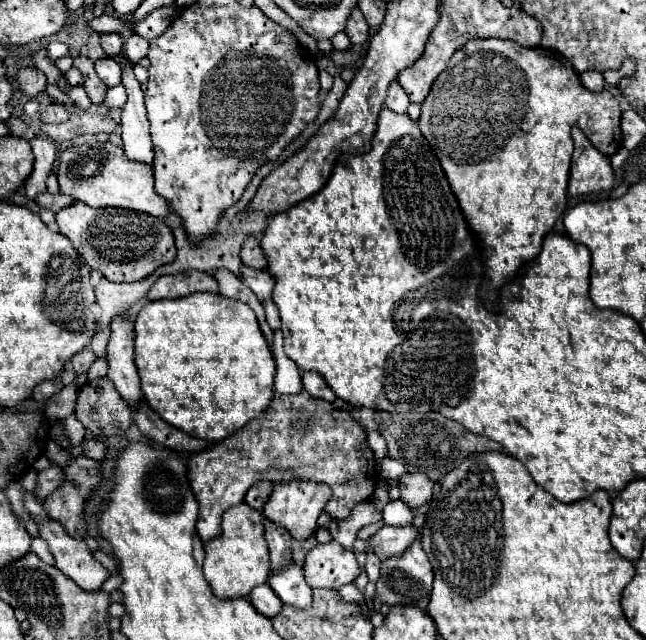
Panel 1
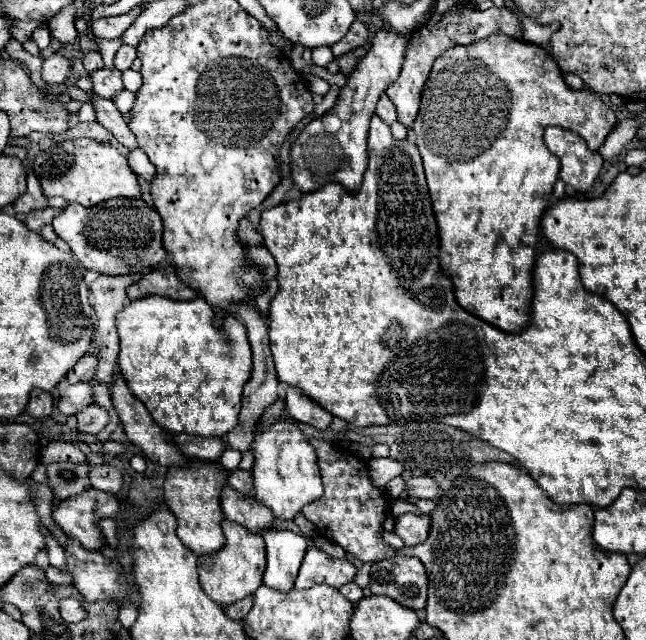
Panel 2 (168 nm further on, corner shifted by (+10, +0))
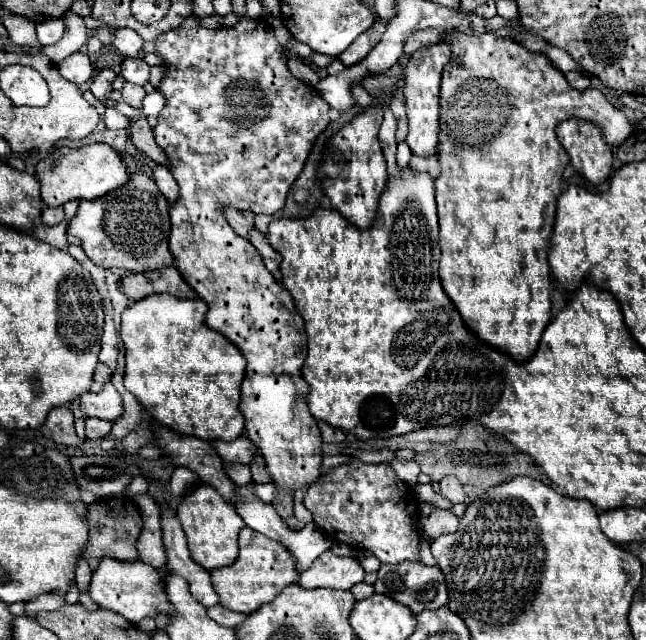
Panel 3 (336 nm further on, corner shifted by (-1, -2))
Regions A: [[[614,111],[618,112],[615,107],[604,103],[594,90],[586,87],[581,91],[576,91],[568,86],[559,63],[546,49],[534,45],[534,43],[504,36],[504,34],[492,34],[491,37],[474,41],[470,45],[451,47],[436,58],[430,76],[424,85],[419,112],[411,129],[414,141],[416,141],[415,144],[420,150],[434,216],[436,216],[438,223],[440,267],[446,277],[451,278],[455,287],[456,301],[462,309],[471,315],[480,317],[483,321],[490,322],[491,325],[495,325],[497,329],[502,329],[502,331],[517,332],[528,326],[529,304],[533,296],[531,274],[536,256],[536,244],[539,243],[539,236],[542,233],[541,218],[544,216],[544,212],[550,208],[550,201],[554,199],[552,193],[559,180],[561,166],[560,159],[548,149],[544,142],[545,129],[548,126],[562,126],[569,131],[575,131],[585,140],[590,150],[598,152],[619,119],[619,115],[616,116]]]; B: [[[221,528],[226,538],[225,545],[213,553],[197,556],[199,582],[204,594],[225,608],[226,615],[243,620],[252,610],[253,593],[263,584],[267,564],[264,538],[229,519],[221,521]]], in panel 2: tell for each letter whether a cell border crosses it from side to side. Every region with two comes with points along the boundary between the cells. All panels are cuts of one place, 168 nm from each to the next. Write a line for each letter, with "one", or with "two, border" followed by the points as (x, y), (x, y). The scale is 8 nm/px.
A: one
B: two, border (252, 595), (249, 594), (244, 598), (239, 598), (225, 608)

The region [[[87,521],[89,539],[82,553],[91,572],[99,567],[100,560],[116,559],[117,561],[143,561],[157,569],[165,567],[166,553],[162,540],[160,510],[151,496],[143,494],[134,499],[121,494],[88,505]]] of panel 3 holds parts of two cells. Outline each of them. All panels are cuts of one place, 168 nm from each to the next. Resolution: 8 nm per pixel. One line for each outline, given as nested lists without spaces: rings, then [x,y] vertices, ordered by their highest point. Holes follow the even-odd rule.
[[[125,494],[111,498],[101,498],[101,501],[88,505],[87,521],[89,539],[82,553],[82,558],[87,561],[91,572],[99,567],[100,560],[116,559],[117,561],[137,562],[140,560],[136,547],[137,539],[144,529],[144,522],[140,507]]]
[[[143,494],[133,499],[140,507],[144,529],[137,539],[136,547],[140,561],[147,563],[157,569],[165,567],[166,553],[162,540],[160,510],[151,496]]]

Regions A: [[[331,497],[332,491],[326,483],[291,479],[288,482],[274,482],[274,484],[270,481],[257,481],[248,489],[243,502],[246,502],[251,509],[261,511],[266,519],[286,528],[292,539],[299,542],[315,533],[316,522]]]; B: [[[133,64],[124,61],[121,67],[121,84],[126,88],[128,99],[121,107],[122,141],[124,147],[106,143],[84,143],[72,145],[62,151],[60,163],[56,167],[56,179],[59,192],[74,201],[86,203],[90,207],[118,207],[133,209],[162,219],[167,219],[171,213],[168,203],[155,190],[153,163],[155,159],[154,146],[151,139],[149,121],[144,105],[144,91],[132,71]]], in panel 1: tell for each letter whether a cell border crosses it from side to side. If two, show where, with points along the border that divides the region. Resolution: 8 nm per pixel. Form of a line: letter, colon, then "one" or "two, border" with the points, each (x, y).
A: two, border (273, 484), (267, 498), (262, 511)
B: two, border (123, 148), (123, 151), (133, 160), (152, 166)

